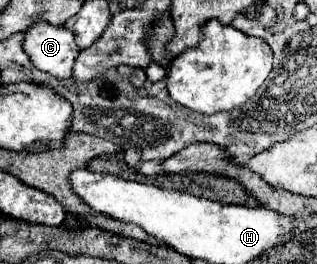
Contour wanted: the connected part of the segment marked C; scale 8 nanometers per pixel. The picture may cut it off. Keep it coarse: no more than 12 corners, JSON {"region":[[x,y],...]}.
{"region":[[36,23],[24,51],[70,79],[80,47],[70,29]]}

